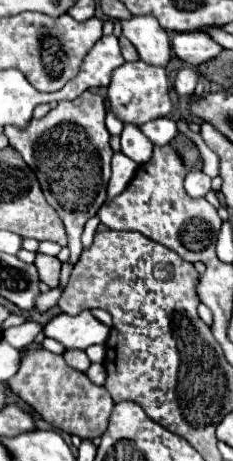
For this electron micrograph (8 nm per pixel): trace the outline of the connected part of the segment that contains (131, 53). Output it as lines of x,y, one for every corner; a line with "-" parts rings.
121,35
121,37
119,37
119,43
121,43
121,53
123,53
125,61
137,61
137,59
139,59
139,55
137,55
135,47
129,43
129,39
127,39
125,35

